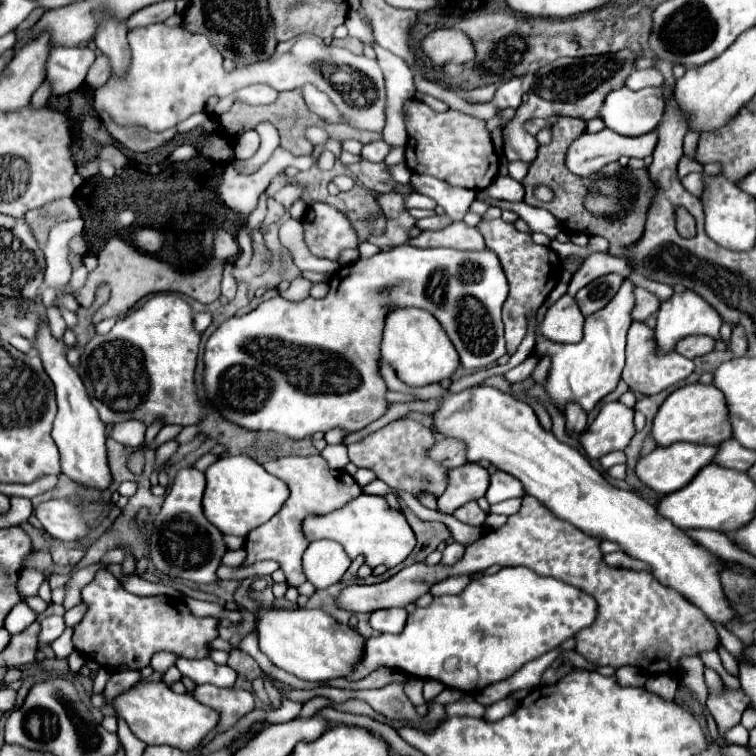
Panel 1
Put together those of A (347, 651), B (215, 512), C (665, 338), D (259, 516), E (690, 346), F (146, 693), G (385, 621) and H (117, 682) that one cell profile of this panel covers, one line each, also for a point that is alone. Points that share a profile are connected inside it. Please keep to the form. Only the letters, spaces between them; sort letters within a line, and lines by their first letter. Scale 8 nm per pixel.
A
B D
C
E
F
G
H

